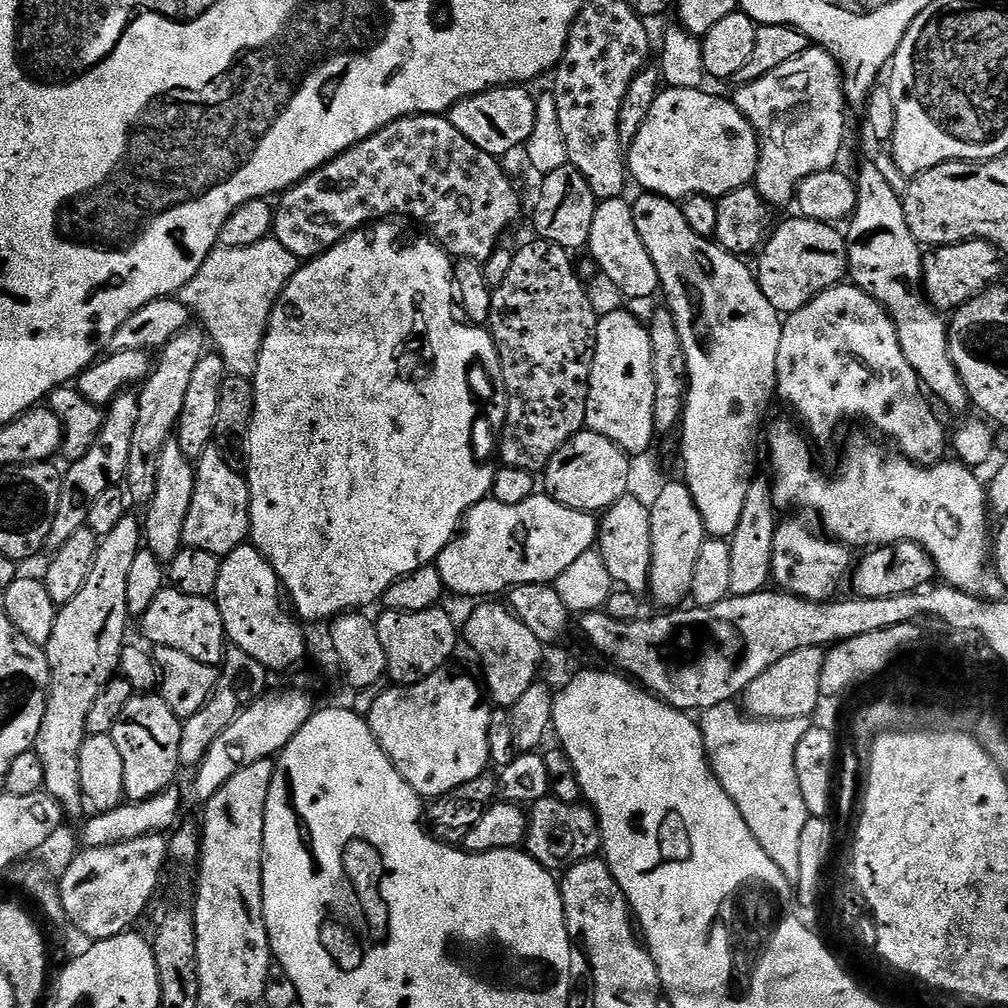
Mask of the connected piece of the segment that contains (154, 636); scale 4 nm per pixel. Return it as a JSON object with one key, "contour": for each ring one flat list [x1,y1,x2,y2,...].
{"contour":[[165,586,158,598,150,602,150,610,139,617,138,624,152,646,182,650,182,654,190,654,190,658,195,658,197,662,219,666,224,663,224,653,230,647,226,626,222,622,222,614,215,599,182,594,171,586]]}

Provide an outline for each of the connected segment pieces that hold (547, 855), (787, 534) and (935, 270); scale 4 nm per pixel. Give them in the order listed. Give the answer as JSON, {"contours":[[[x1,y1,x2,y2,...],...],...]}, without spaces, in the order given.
{"contours":[[[550,794,530,805,528,833,522,848,542,867,549,870,560,867,563,869,578,860,593,859,601,851,600,823,596,813,588,807,587,803,567,804]],[[788,520,779,525,772,543,772,574,777,589,792,596,801,596,804,600,825,601,833,599,840,588,840,583,849,579,854,568,853,549,839,540,819,534,807,528,800,520]],[[967,240,961,244,947,244,945,248,935,249,934,254,923,257,924,295,929,304,940,314,951,314,966,302,973,300,979,292,993,287,1003,270,1002,254,985,240]]]}

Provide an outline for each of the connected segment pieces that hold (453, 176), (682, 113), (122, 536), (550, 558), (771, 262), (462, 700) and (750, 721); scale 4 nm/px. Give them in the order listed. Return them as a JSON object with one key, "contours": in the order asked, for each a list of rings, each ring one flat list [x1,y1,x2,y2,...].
{"contours":[[[421,114,418,116,407,116,406,118,402,118,401,120,395,120,394,122,390,122,388,125,385,126,382,130,378,130,376,133,373,134,370,138,366,138,365,140,358,140,356,142,356,145,354,145,353,148,348,148,346,151,344,151,340,156,336,156,331,162,328,164,322,165,318,170,314,170,307,176,306,178,302,178,298,183,295,184,294,187,288,189,287,192,283,193,279,197,278,203,275,205,276,210,276,218,274,220,274,226,272,227,272,236,274,237,279,244,282,246,286,246,286,250,290,250,290,254,294,254,297,258,297,261,300,262,307,262,312,259,314,256,321,256,323,252,326,250,330,250,335,246,335,244,341,244,344,239,350,233,356,232,359,230,359,228,366,228,369,224,374,224,377,222,384,222,387,221,389,218,396,218,392,216,409,216,412,220,417,220,420,224,425,224,426,227,429,228,431,239,435,240,437,244,440,245,441,248,444,249,445,252,448,253,449,256,455,258,456,260,479,260,481,262,489,260,491,256,493,256,494,253,496,253,497,248,501,247,502,241,500,240,503,238,504,235,508,232,508,227,511,226,511,224,516,224,520,220,520,196,518,193,516,193,516,188,514,185,512,185,512,180,510,177,507,176,506,173,504,173,504,168,499,159,495,156,491,156,490,154,486,154,486,150,478,150,478,146,474,146,474,142,470,142,470,138,465,138,461,132,458,130,458,126,454,126,449,122,447,115,444,114]],[[667,87,656,96,650,112,646,116,642,129,638,132,637,138,628,146,626,154,626,166,629,170,631,179,642,186,641,189,647,192,653,192,658,196,664,196,668,199,683,200,688,196,702,195,719,198,730,193,732,190,747,187,754,179,757,170,757,162,760,161,760,141,759,136,753,130,752,123,738,110,736,104,731,99,720,98,714,94,706,92,705,89,676,89]],[[129,514,110,530,110,534,102,537,94,566,90,570,90,578,86,578,86,586,78,590,75,598,70,598,56,613,54,634,50,634,50,642,46,646,48,665,52,671,52,682,48,685,48,705,42,718,42,730,38,730,38,738,34,751,42,758,42,774,44,775,44,791,59,802,69,817,76,816,86,801,78,780,78,754,82,750,84,737,88,735,86,718,90,718,90,706,94,706,94,698,117,675,120,655,126,645,124,631,128,628,130,617,126,606,126,581,130,579,130,565,134,563,134,554,142,550,142,524,135,515]],[[533,494,517,504,503,504,491,498,485,498,477,502,468,511,467,516,462,521,462,527,458,535,442,550,442,554,436,560,434,567,442,574,442,582,449,593,457,592,460,596,480,596,476,598,492,598,495,592,500,594,507,593,508,589,519,584,552,584,562,574,562,570,570,567,578,557,587,552,593,551,594,545,598,540,598,520,591,512,579,512,570,510,570,506,562,506,554,502,552,497,547,494]],[[795,219,788,220,785,224,777,223,759,253,759,256,761,255,760,272,758,268,760,289,762,294,766,294,770,306,774,306,774,310,781,314,798,311,802,306,809,304,817,294,825,292,827,288,833,288,848,276,848,241,845,233,841,229,839,232,836,229,839,227,823,220]],[[452,666,440,668,430,678,422,678,417,684,388,686,378,702,367,714,367,722,378,746,390,758,390,762,406,778,406,782,421,798,445,796,450,790,485,775,491,761,490,730,494,708,486,695,486,688,479,679,468,672,455,672]],[[736,702,719,704,703,709,699,713,698,723,704,739,704,749,708,751,708,764,712,773,718,778,722,790,730,794,734,806,742,814,746,826,750,826,750,834,770,854,770,862,778,866,782,874,793,882,799,881,799,848,802,839,802,826,808,821,806,802,802,802,802,790,798,786,798,770,796,769,796,751,798,742,802,742,802,734,810,726,809,717,786,718,785,720,757,720,742,711]]]}

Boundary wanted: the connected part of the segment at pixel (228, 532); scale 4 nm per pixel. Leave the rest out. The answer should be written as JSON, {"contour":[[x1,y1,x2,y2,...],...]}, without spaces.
{"contour":[[210,446,195,461,196,481,194,482,194,502,190,502,190,514,186,514,184,542,187,547,210,550,218,557,229,556,238,545,249,539,250,490,247,479,240,476,224,461,216,446]]}

